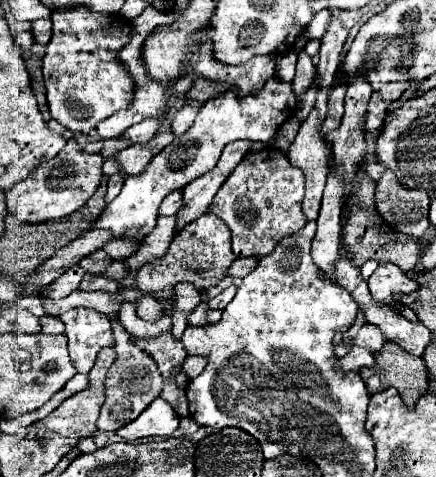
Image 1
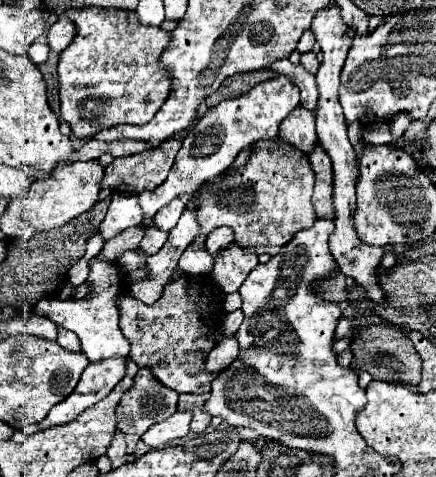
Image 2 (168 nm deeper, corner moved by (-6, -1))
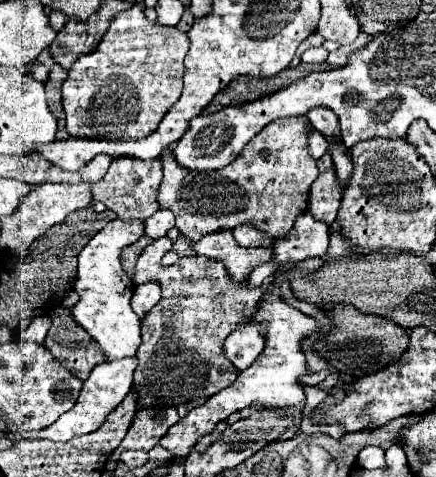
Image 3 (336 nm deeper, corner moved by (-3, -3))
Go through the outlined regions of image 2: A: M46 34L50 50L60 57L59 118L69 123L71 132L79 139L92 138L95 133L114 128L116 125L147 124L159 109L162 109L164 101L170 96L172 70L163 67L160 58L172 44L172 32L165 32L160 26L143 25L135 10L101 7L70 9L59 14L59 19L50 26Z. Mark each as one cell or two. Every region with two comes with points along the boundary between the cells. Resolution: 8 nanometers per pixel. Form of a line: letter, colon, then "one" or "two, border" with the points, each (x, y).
A: two, border (66, 13), (76, 27), (76, 34), (60, 54)

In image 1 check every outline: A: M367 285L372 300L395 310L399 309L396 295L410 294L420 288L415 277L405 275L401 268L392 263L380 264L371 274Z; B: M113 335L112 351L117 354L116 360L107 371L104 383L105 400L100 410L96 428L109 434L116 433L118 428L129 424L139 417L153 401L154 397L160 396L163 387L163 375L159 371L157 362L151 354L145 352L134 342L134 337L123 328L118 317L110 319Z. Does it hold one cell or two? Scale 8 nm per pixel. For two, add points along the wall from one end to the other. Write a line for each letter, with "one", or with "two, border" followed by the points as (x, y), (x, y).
A: one
B: one

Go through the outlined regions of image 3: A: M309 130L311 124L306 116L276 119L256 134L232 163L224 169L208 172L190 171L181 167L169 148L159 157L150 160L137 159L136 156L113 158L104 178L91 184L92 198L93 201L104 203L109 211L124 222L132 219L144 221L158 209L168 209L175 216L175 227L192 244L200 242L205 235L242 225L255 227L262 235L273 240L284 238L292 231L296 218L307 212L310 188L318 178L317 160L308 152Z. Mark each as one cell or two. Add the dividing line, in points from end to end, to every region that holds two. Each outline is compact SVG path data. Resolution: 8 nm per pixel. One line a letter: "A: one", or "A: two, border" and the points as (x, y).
A: two, border (160, 157), (162, 177), (156, 196), (160, 207)

